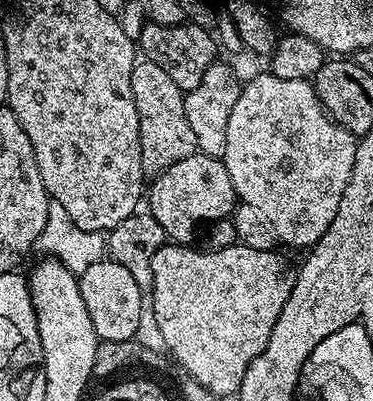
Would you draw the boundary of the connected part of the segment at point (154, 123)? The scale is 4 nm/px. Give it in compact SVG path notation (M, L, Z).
M146 60L136 61L131 73L131 87L137 104L139 139L141 140L141 168L144 175L154 176L165 172L177 160L196 153L197 136L185 117L185 92L173 84L173 79L157 68L157 64Z

